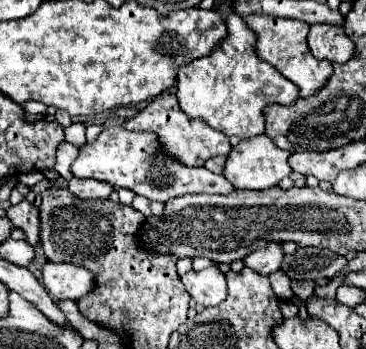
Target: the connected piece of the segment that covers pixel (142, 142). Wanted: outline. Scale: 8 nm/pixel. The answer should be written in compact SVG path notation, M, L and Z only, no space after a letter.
M122 126L106 128L96 142L80 146L78 158L72 164L76 178L94 178L108 182L114 190L128 188L138 196L156 202L168 202L170 198L184 194L228 194L232 184L228 184L222 174L214 174L206 168L190 168L174 158L168 158L160 150L160 140L152 132L128 132Z

